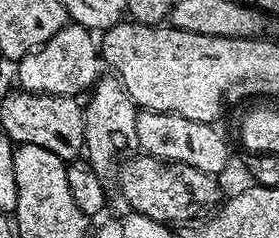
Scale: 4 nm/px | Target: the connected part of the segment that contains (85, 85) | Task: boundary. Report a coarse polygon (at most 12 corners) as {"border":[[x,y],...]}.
{"border":[[67,23],[17,62],[28,93],[85,94],[100,76],[95,34]]}

